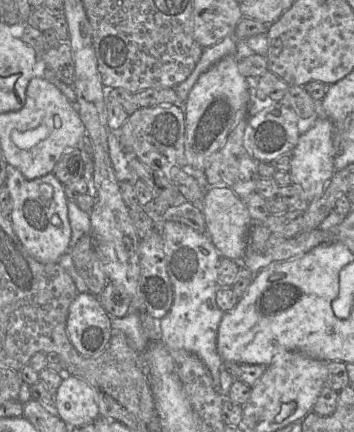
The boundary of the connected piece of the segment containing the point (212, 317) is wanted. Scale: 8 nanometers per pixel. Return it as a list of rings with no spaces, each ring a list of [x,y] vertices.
[[[167,221],[158,225],[158,231],[164,241],[166,269],[173,288],[170,309],[157,321],[160,340],[168,350],[184,350],[196,355],[209,370],[214,388],[220,391],[222,396],[228,396],[235,378],[225,370],[224,361],[217,351],[217,331],[224,314],[216,302],[216,275],[221,256],[206,233],[198,232],[184,224]]]

